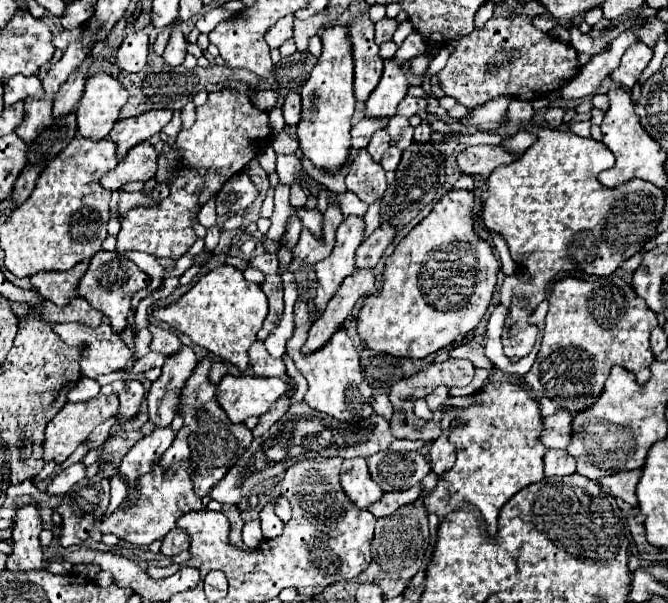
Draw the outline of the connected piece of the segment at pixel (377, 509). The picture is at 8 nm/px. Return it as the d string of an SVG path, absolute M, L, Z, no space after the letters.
M415 485L415 487L407 489L407 491L383 493L383 497L379 499L379 503L371 503L371 505L369 505L369 511L371 511L375 517L385 517L385 515L391 515L397 507L407 505L407 503L413 503L419 495L421 495L421 487L419 487L419 485Z

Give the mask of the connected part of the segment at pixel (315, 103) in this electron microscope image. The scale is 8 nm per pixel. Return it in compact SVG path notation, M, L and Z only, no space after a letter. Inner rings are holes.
M327 27L321 35L323 55L313 67L311 77L301 89L301 121L297 123L297 137L303 155L325 173L337 173L347 165L351 151L351 115L355 109L353 95L353 57L345 27Z

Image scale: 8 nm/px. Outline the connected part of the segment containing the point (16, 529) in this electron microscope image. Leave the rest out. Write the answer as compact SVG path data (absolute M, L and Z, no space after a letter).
M19 505L15 507L13 517L13 553L7 557L9 571L27 571L45 567L43 549L39 545L41 515L37 505Z

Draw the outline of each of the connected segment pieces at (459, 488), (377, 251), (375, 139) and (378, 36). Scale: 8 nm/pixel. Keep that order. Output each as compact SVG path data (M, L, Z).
M487 381L471 395L473 405L467 407L445 407L445 401L449 399L451 395L447 387L437 387L425 397L433 413L439 411L441 415L447 415L451 409L457 411L449 433L449 441L457 447L457 461L439 477L435 489L425 493L423 503L427 511L443 517L453 511L453 497L461 495L481 511L487 531L493 535L497 533L499 509L519 489L543 479L543 455L547 447L539 443L541 413L537 401L515 383L501 383L501 387L497 387Z
M387 221L387 223L381 223L369 237L365 237L363 243L359 245L355 267L375 267L379 263L385 247L393 241L395 231L397 231L395 225L391 225Z
M377 129L367 145L367 151L373 155L375 161L381 161L381 155L389 149L389 133L387 129Z
M383 17L381 21L375 23L375 43L381 45L383 41L389 41L393 37L397 29L397 19L389 19L389 17Z

